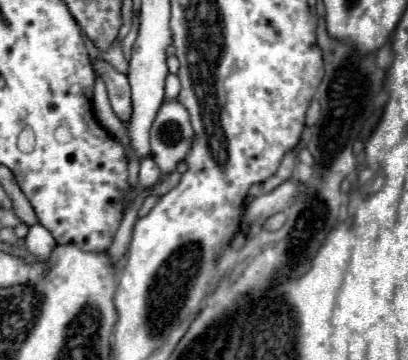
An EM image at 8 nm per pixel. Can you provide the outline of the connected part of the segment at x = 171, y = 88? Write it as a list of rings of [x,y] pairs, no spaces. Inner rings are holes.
[[[169,74],[166,78],[164,102],[177,99],[181,90],[181,83],[177,74]]]

